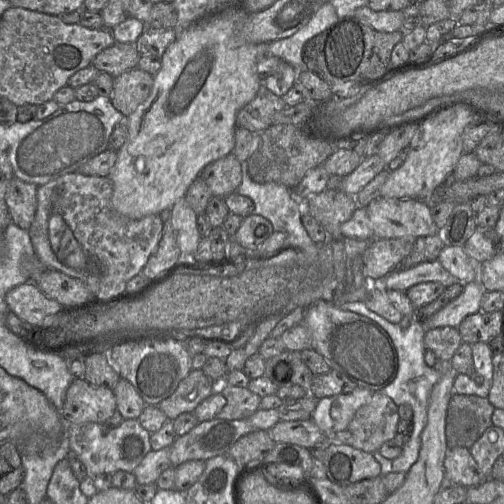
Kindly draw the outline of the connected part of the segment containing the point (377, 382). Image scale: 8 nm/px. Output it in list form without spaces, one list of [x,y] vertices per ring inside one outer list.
[[[318,300],[306,309],[303,323],[311,335],[311,348],[321,354],[332,369],[344,373],[358,386],[374,393],[395,379],[397,348],[390,335],[372,319]]]

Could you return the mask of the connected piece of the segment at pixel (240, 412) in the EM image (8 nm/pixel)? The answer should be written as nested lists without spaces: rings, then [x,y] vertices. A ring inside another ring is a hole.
[[[227,383],[218,385],[217,390],[226,398],[226,405],[215,418],[225,420],[248,419],[259,408],[262,397],[248,388],[234,387]]]

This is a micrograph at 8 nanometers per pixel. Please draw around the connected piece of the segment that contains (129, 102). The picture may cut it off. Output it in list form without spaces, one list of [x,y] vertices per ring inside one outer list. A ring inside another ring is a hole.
[[[136,67],[114,78],[110,100],[119,112],[128,117],[146,100],[152,86],[153,76]]]

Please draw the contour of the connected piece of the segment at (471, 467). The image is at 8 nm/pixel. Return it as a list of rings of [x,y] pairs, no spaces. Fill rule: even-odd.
[[[450,448],[444,461],[445,477],[453,484],[466,488],[478,486],[486,478],[469,449]]]

